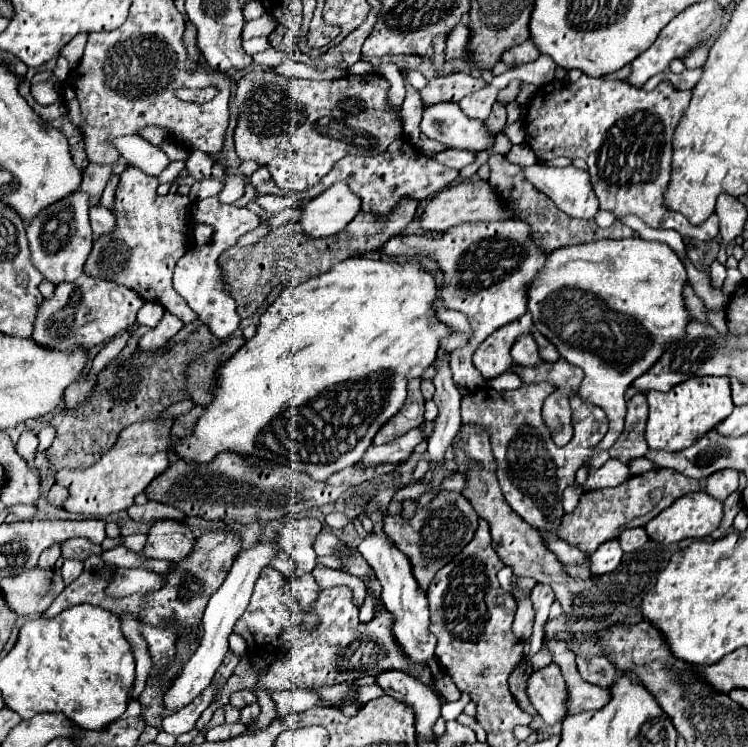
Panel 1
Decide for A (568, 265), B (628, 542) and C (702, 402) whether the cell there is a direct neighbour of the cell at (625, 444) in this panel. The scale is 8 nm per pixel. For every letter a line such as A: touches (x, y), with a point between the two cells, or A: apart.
A: touches (622, 428)
B: apart
C: touches (646, 423)

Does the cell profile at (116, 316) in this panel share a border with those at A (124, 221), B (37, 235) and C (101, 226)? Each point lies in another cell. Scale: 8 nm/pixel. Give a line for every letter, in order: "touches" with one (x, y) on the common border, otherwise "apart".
A: touches (116, 283)
B: touches (69, 281)
C: apart

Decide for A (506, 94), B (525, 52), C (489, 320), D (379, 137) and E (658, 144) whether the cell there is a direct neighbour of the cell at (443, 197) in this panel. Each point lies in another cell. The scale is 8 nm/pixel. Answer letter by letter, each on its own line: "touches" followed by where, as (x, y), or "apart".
A: apart
B: apart
C: touches (474, 222)
D: apart
E: apart

